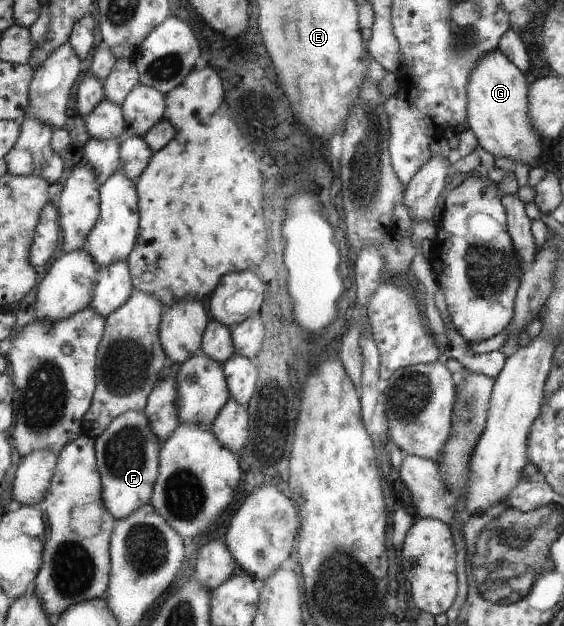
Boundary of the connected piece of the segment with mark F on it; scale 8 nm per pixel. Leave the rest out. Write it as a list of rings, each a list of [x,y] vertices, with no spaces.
[[[140,411],[125,412],[114,420],[101,436],[94,440],[94,449],[97,451],[98,469],[101,471],[103,482],[104,509],[111,513],[116,521],[123,521],[138,511],[142,505],[149,504],[153,499],[154,483],[159,473],[160,443],[150,428],[150,420]]]

